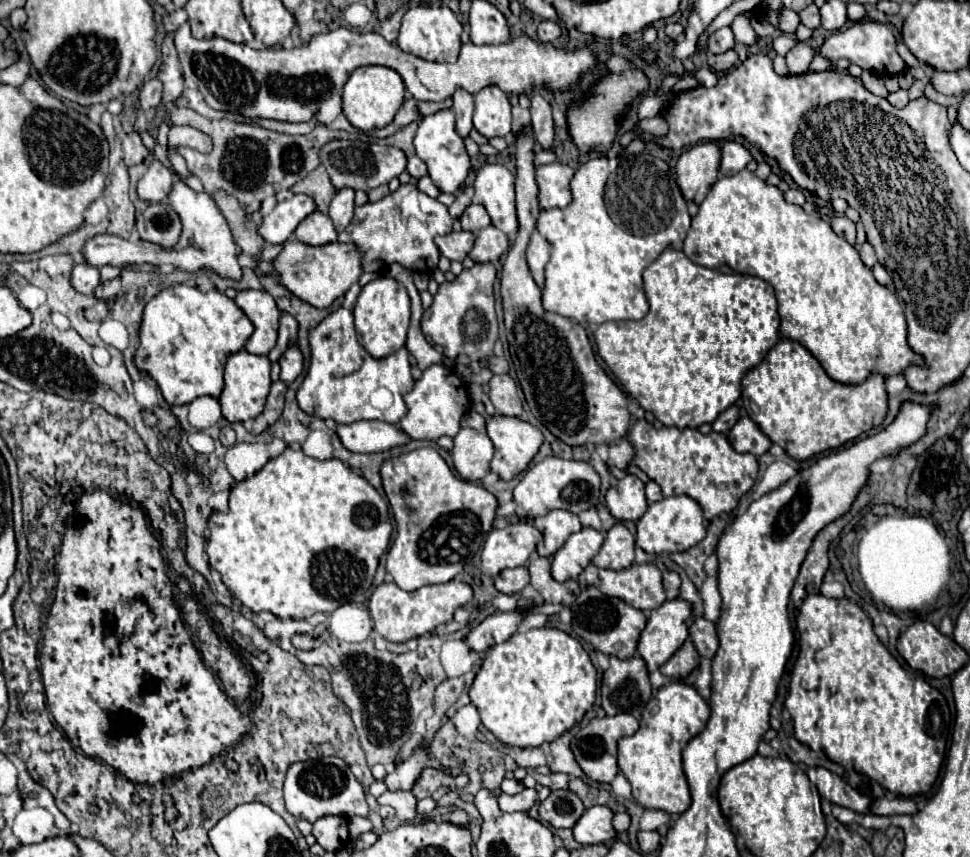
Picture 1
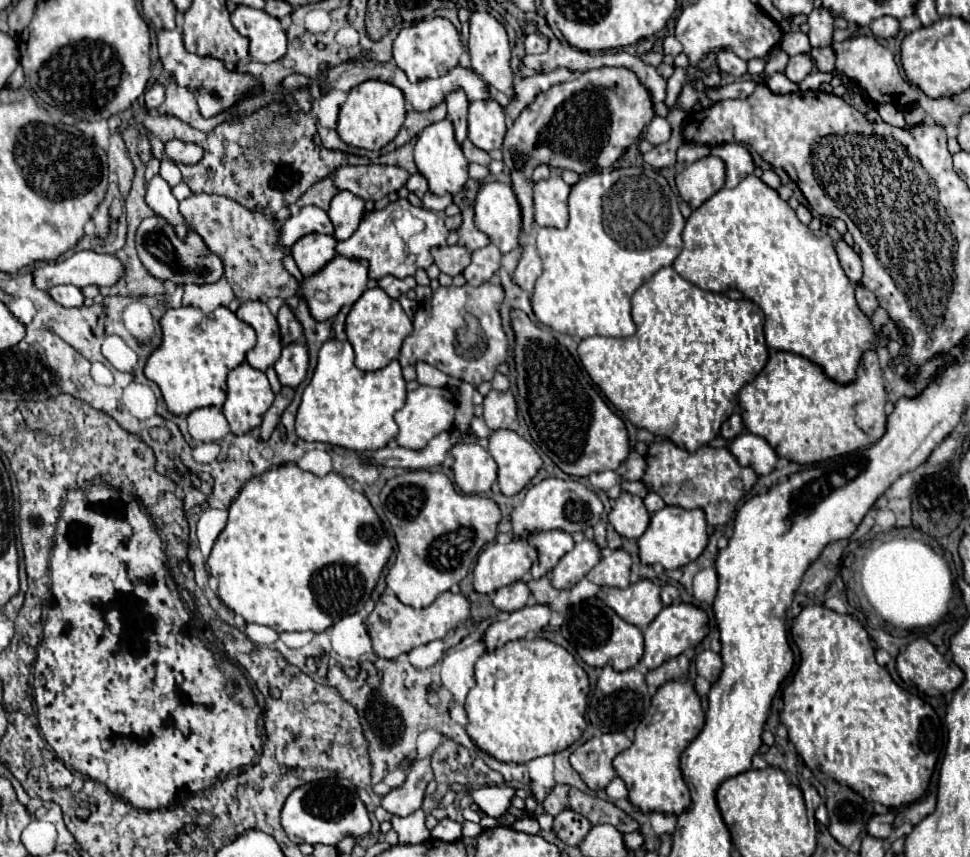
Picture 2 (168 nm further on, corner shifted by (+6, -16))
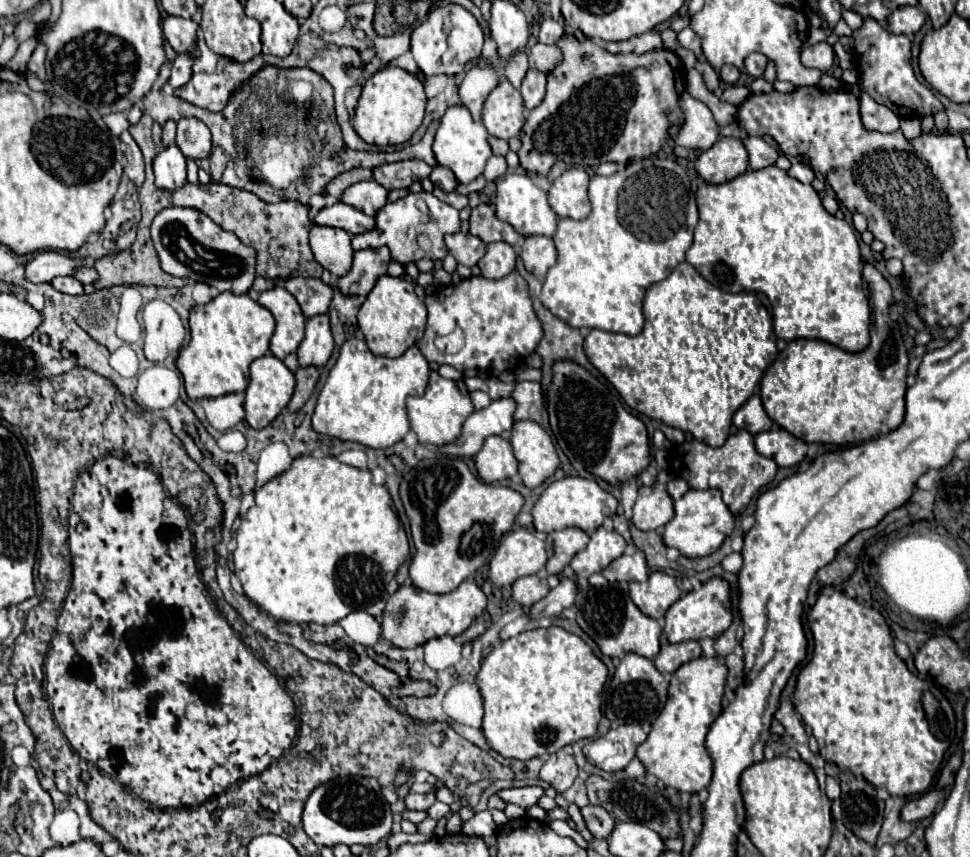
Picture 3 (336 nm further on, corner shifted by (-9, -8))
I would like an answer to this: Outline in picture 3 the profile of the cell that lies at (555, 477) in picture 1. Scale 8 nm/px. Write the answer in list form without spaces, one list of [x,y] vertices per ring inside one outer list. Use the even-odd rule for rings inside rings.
[[[568,476],[568,478],[552,482],[534,504],[534,510],[532,510],[534,528],[538,532],[554,532],[560,528],[574,526],[574,528],[584,530],[586,534],[592,534],[596,528],[602,526],[606,516],[616,514],[616,506],[618,506],[618,500],[612,494],[604,492],[594,480]]]

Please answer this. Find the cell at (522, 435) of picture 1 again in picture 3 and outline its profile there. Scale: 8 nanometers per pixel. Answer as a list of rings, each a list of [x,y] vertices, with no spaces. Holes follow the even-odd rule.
[[[532,420],[516,422],[510,444],[520,464],[520,476],[528,488],[536,488],[554,476],[560,460],[552,438],[540,424]]]

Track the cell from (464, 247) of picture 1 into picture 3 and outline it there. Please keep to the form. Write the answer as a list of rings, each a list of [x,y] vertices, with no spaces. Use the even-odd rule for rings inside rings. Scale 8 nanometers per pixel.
[[[448,234],[446,246],[450,254],[458,260],[458,264],[464,266],[474,266],[486,254],[486,244],[472,234]]]

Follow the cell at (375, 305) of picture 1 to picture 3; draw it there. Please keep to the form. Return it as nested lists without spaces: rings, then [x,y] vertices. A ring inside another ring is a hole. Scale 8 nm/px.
[[[380,276],[366,302],[358,312],[358,326],[364,332],[366,344],[372,354],[398,358],[410,346],[414,346],[424,336],[426,326],[426,306],[418,300],[414,286],[402,278]]]

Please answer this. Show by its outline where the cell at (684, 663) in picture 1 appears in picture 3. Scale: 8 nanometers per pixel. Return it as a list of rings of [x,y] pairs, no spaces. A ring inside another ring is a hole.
[[[688,640],[688,642],[680,642],[680,644],[662,646],[654,664],[662,674],[666,674],[666,672],[674,674],[684,662],[690,662],[700,656],[702,656],[700,644],[696,640]]]

